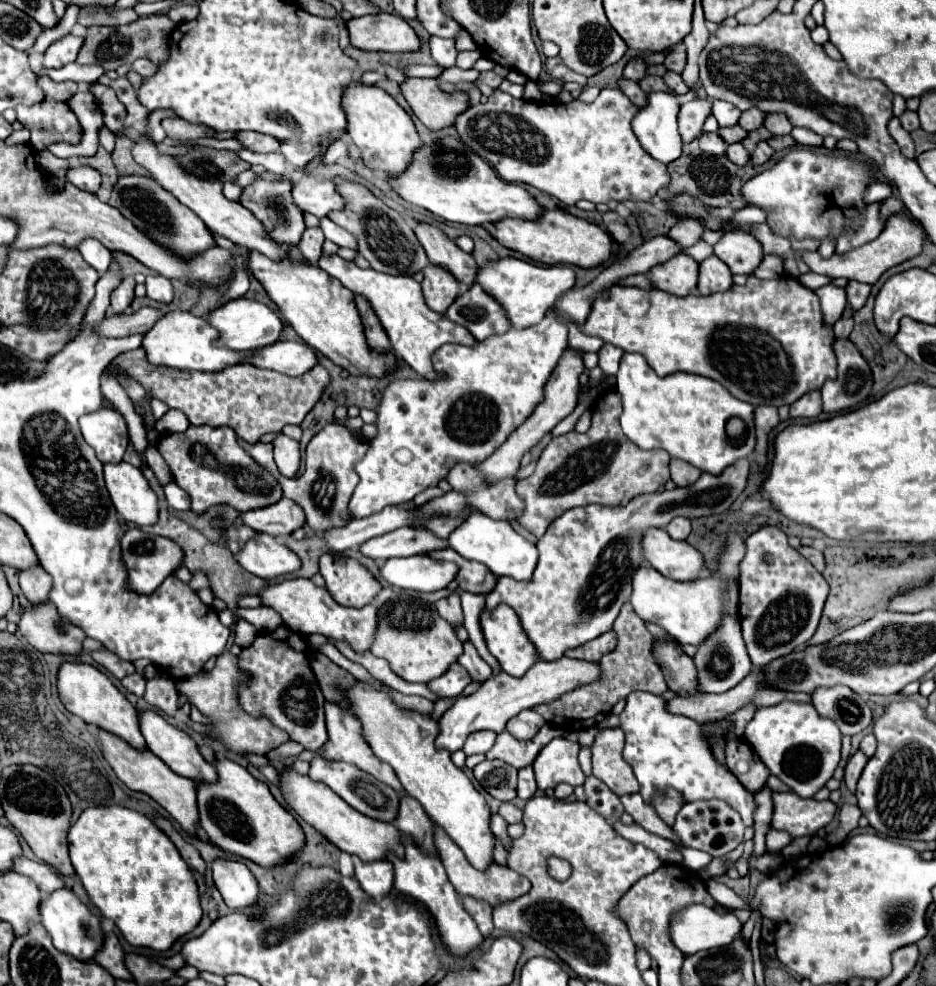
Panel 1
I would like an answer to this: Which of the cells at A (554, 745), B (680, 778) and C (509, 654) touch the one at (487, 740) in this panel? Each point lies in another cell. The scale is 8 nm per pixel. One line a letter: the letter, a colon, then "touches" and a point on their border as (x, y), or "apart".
A: apart
B: apart
C: apart

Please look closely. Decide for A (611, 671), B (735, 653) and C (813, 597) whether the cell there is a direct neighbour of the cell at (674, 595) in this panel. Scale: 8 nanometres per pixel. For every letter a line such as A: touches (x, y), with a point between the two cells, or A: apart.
A: touches (635, 611)
B: touches (717, 629)
C: touches (738, 601)

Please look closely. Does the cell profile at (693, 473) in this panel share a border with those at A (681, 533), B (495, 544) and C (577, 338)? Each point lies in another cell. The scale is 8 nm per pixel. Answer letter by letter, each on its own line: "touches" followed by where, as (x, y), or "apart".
A: apart
B: apart
C: apart

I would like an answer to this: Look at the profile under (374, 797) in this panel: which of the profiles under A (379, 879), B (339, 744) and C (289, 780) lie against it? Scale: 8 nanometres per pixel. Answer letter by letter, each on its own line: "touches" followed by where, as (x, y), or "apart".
A: apart
B: touches (363, 771)
C: touches (347, 802)

